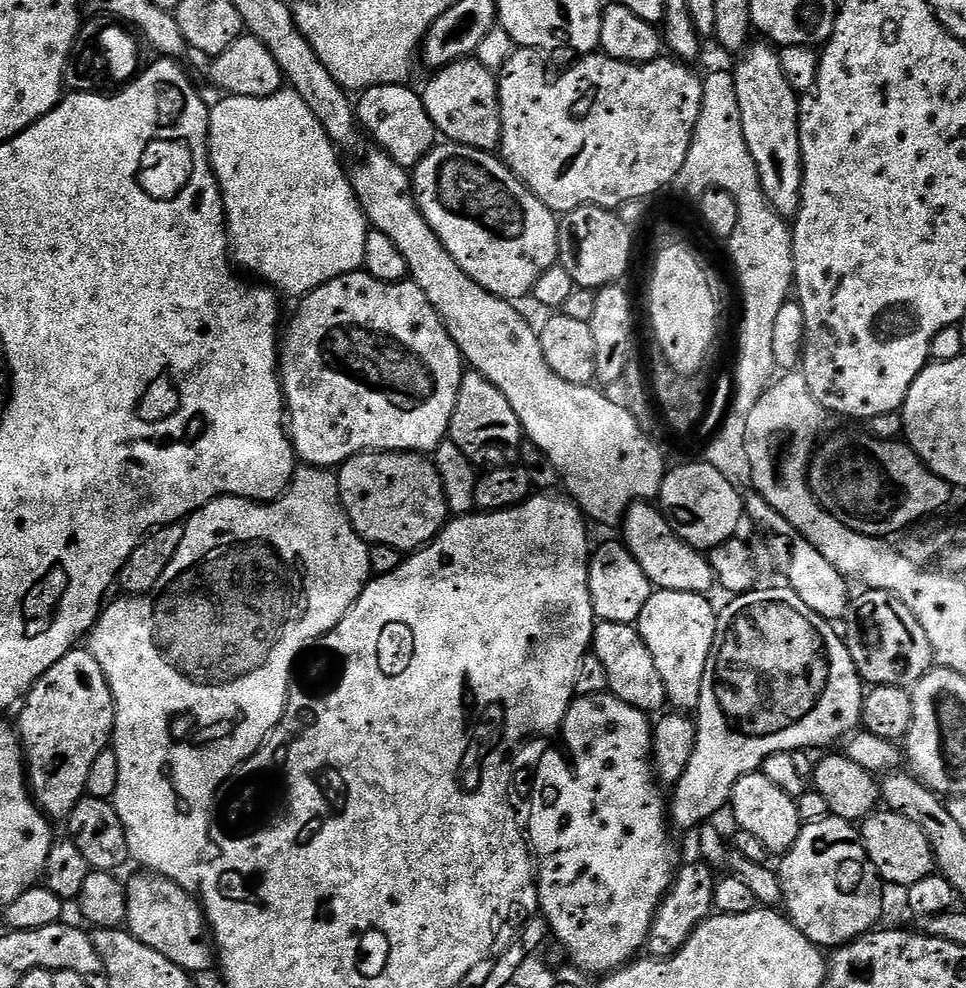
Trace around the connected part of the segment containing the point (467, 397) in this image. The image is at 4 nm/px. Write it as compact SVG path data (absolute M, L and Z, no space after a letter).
M468 370L462 378L447 439L452 440L477 469L491 470L515 465L526 437L518 422L518 414L514 414L514 406L506 402L506 394L502 394L502 390L498 390L498 386L494 386L494 382L487 380L481 372Z

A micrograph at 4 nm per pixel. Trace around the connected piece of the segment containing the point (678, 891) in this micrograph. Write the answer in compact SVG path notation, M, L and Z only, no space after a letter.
M703 862L697 864L685 863L681 867L672 889L664 896L656 917L652 923L652 929L648 935L646 952L649 957L665 960L678 950L686 946L686 942L698 930L698 926L709 916L713 915L716 903L714 902L714 890L716 889L717 877L712 876L713 869Z

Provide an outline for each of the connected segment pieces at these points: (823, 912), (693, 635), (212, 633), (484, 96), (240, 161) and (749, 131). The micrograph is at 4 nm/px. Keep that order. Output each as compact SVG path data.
M829 814L822 822L803 825L794 846L783 853L781 860L784 861L778 867L778 875L784 895L783 911L795 928L806 938L810 938L812 944L824 950L835 950L851 944L879 925L876 923L884 912L886 888L866 854L861 833L853 821Z
M656 590L651 598L642 606L642 614L638 621L638 631L642 642L646 642L646 650L650 650L650 658L654 658L654 666L658 666L658 674L662 674L662 682L666 686L668 704L681 713L691 713L702 698L702 674L706 674L706 662L710 658L710 650L716 637L717 609L712 609L707 595L699 596L693 592L682 590Z
M311 466L297 467L296 474L292 478L291 484L288 485L288 491L280 497L279 500L271 502L257 502L254 500L244 500L241 496L220 496L217 500L210 501L205 508L200 508L191 516L187 517L184 524L184 537L178 546L178 550L174 554L174 558L170 562L170 566L166 566L166 570L162 574L162 578L158 578L156 587L151 594L142 596L125 595L125 600L116 600L112 605L109 603L107 607L100 613L100 617L96 619L96 625L92 627L92 631L86 640L86 647L89 652L94 654L94 658L98 658L98 666L102 666L102 674L106 674L106 682L112 691L112 697L116 703L116 731L114 733L114 751L118 758L118 790L114 797L116 805L116 813L118 818L122 818L122 826L126 830L126 842L128 843L128 854L133 861L137 860L140 863L141 869L149 872L157 872L160 876L170 878L174 882L178 882L183 888L189 890L195 889L202 879L202 868L200 864L200 855L204 851L209 851L210 848L210 809L213 807L214 801L218 796L218 786L225 783L226 778L231 777L235 769L239 768L241 763L248 759L249 755L256 751L257 747L264 743L265 739L272 734L272 729L280 725L280 718L285 708L288 707L288 698L290 695L290 673L292 667L297 667L298 658L304 656L304 648L310 646L313 640L318 639L323 633L332 632L334 626L338 626L338 622L342 622L342 618L352 609L354 602L362 594L365 584L368 583L372 576L372 567L370 566L370 554L368 553L369 545L359 536L354 530L354 526L348 520L347 514L344 513L344 507L340 504L340 481L331 471L314 468Z
M476 58L456 60L433 75L436 77L422 88L422 95L426 114L430 114L437 133L445 141L495 153L502 134L500 86L497 73L485 64L479 64Z
M281 90L266 98L228 96L220 99L224 100L218 101L217 104L213 103L208 113L208 158L212 161L212 173L220 183L220 193L224 196L224 216L228 220L230 252L235 263L239 267L241 264L242 267L249 268L256 275L253 277L259 278L265 285L275 289L277 293L283 294L285 297L287 297L286 295L296 296L295 298L307 296L318 286L322 286L334 278L361 271L366 254L366 238L370 231L368 218L360 209L360 203L356 197L356 191L352 188L349 173L346 168L344 172L339 158L336 157L338 155L336 145L326 134L322 122L318 122L318 118L314 118L310 106L306 106L306 102L302 102L300 95L291 90Z
M753 43L734 67L742 134L754 158L762 190L778 215L795 217L804 185L804 159L800 153L800 96L782 74L779 51L771 43Z

